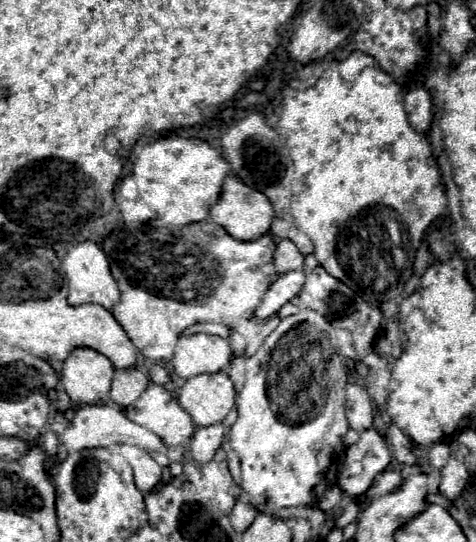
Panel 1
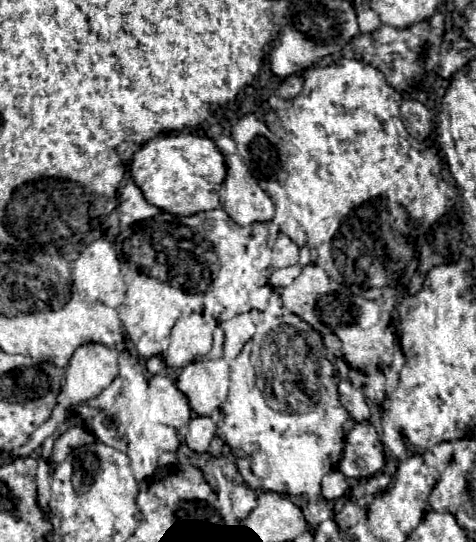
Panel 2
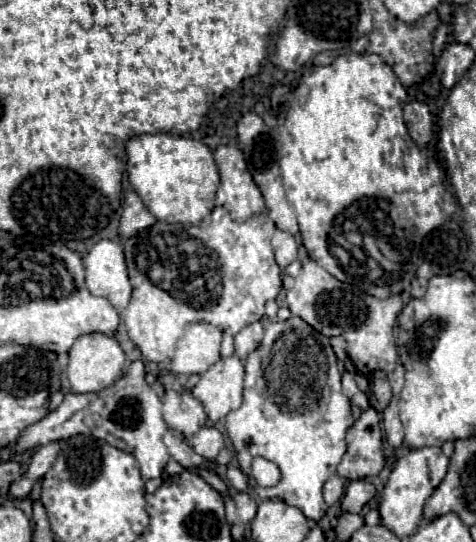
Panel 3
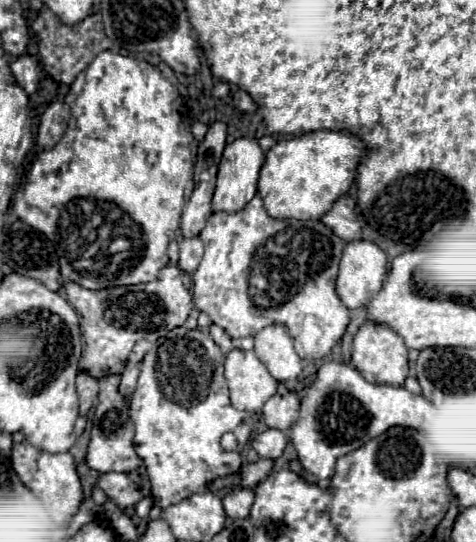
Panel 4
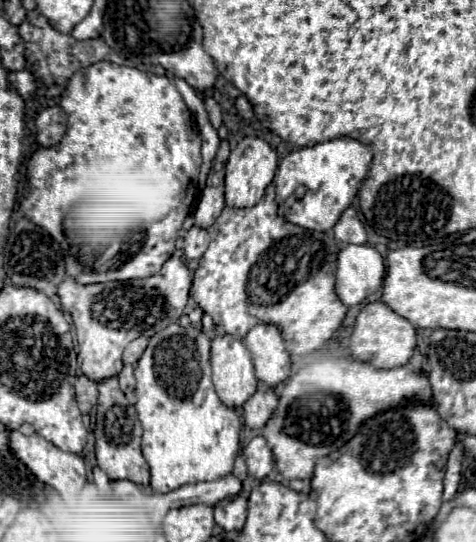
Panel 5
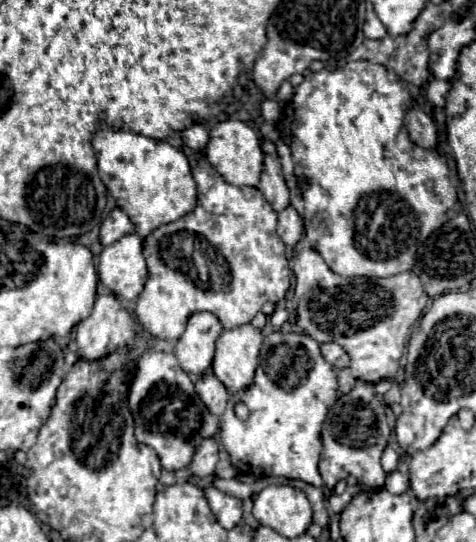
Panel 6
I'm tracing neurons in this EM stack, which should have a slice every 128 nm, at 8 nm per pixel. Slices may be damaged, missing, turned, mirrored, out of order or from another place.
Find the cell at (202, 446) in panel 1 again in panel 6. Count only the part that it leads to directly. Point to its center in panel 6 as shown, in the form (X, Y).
(204, 464)

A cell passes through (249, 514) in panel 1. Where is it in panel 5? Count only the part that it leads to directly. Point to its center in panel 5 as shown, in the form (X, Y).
(231, 515)

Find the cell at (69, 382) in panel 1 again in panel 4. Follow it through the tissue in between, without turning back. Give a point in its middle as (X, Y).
(378, 353)

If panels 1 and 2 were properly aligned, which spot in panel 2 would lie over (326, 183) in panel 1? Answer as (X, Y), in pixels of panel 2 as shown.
(325, 181)

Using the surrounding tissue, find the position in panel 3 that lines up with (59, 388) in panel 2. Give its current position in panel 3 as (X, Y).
(58, 382)

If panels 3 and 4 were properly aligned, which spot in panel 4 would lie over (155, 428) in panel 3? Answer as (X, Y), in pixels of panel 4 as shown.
(322, 430)

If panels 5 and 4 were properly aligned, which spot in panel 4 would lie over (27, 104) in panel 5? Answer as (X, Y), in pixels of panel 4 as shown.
(30, 101)

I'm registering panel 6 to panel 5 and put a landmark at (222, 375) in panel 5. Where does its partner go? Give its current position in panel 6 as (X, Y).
(241, 371)

